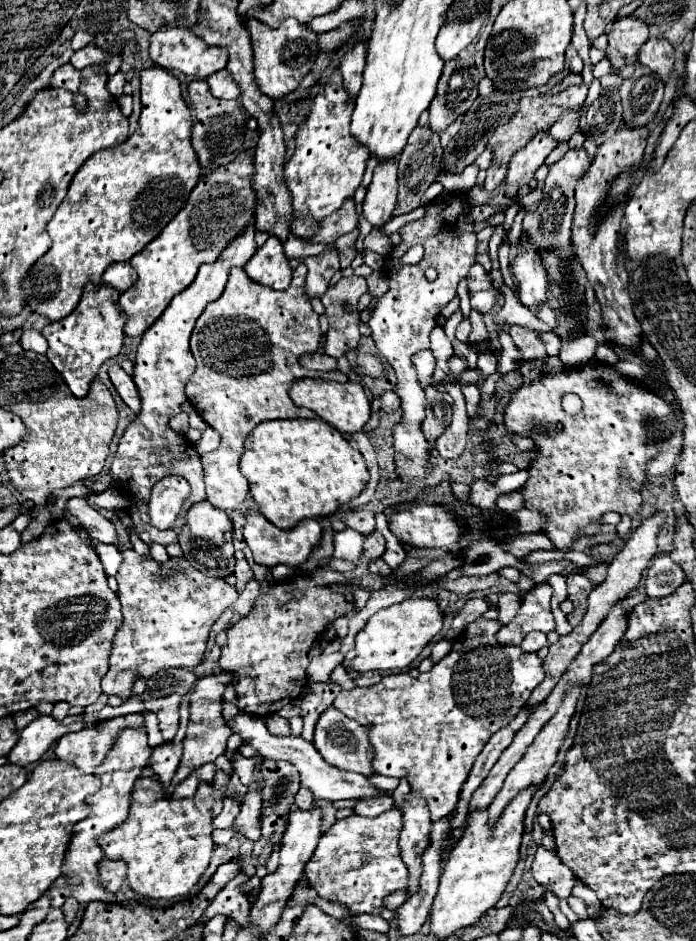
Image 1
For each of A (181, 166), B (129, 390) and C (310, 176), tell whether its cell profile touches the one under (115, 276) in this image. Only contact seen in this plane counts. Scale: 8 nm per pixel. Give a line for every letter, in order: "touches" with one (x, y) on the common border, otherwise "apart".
A: touches (110, 264)
B: apart
C: apart

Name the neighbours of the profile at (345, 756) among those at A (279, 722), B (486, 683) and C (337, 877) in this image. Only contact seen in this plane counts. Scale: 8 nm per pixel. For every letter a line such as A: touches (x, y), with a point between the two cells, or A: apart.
A: apart
B: touches (364, 729)
C: apart

